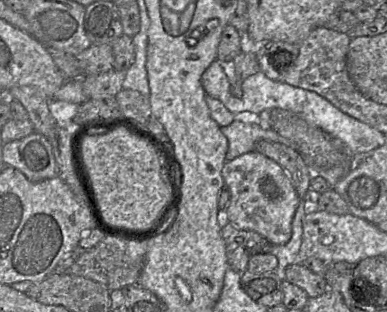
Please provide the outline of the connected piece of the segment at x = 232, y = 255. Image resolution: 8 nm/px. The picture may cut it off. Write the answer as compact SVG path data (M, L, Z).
M222 218L221 235L225 242L229 268L242 274L251 257L274 250L274 246L255 231L240 230Z

